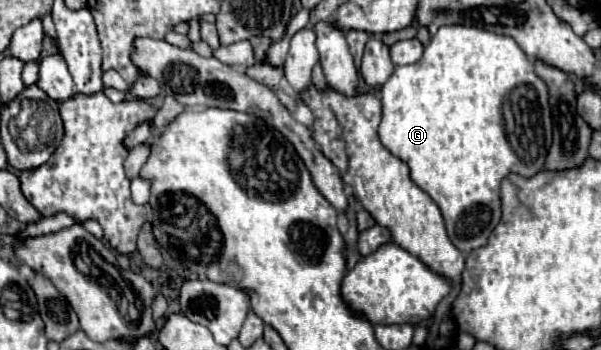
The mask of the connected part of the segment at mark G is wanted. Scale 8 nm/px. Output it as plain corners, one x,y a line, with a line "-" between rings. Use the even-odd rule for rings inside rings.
445,25
431,37
421,61
393,71
379,97
383,105
381,143
407,163
413,183
439,205
451,243
463,253
483,247
501,219
501,181
511,173
521,177
539,173
551,145
549,87
535,73
529,57
511,37
465,25

